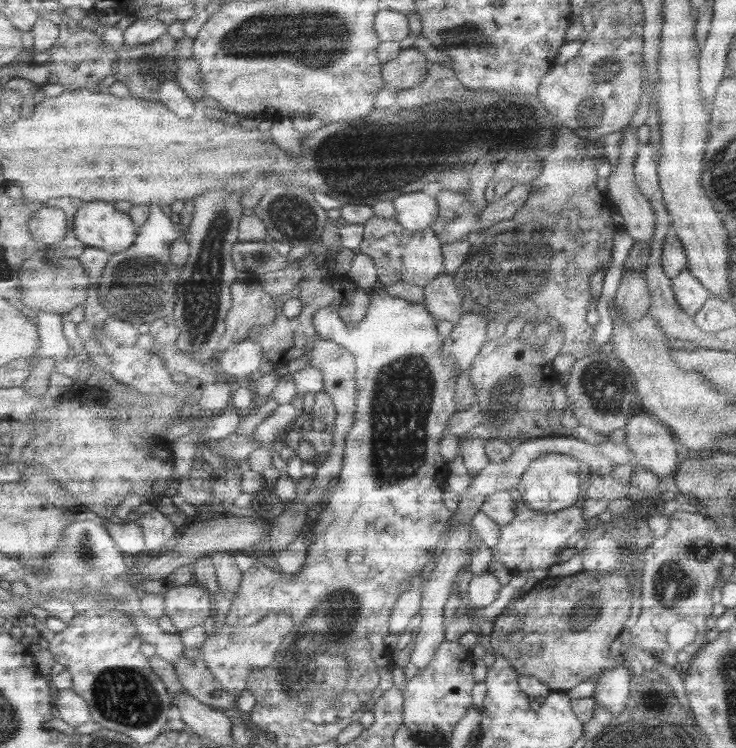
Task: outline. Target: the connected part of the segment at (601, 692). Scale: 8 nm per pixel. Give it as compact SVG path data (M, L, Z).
M623 664L611 668L609 672L603 672L595 680L595 690L593 690L595 708L599 704L607 712L611 712L611 716L617 718L617 714L625 710L629 700L629 678L631 678L631 672L627 672Z

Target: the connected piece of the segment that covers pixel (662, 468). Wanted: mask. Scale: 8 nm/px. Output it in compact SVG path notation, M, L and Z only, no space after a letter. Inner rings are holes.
M649 414L631 416L625 424L625 446L631 452L637 466L653 472L661 482L669 478L677 466L679 458L675 456L675 436L665 424L655 420Z

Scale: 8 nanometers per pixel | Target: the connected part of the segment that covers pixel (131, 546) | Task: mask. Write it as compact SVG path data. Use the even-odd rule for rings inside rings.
M101 520L109 532L113 534L113 540L117 540L119 550L125 556L137 556L143 558L147 544L145 544L145 530L139 522L117 522L117 520Z

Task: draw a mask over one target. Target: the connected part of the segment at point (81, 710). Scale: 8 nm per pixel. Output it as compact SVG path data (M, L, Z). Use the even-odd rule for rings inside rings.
M73 688L59 690L57 710L59 710L59 720L63 720L67 726L71 726L71 730L81 724L93 722L93 716L89 712L89 702L85 702L85 698L81 694L77 694Z

